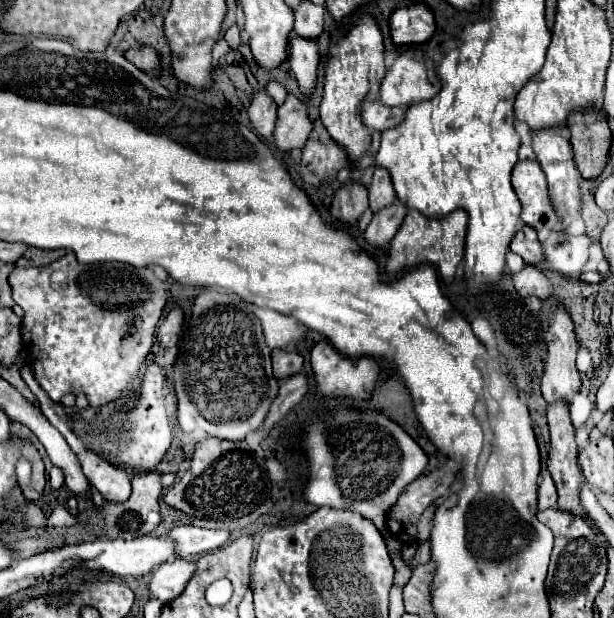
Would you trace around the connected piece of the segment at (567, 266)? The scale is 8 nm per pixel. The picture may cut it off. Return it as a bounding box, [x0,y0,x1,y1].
[543,232,593,276]

